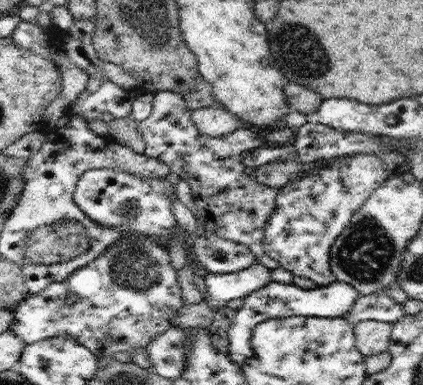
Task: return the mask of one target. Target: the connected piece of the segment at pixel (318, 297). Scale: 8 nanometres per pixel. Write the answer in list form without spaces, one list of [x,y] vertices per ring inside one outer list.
[[[336,280],[314,289],[304,289],[294,283],[270,281],[264,288],[259,288],[243,298],[242,307],[236,311],[228,331],[230,339],[228,356],[241,368],[244,361],[252,356],[249,341],[251,330],[265,320],[294,315],[348,318],[350,309],[355,305],[359,295],[360,293],[351,284]]]

